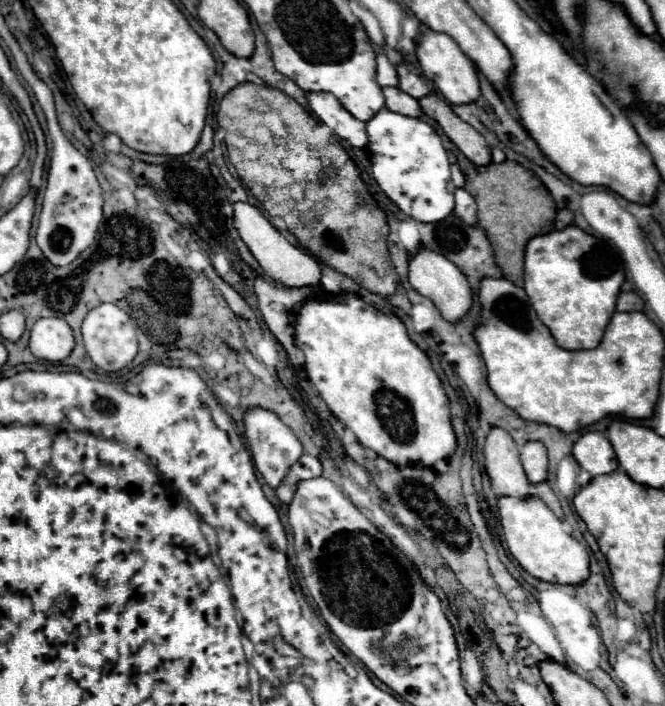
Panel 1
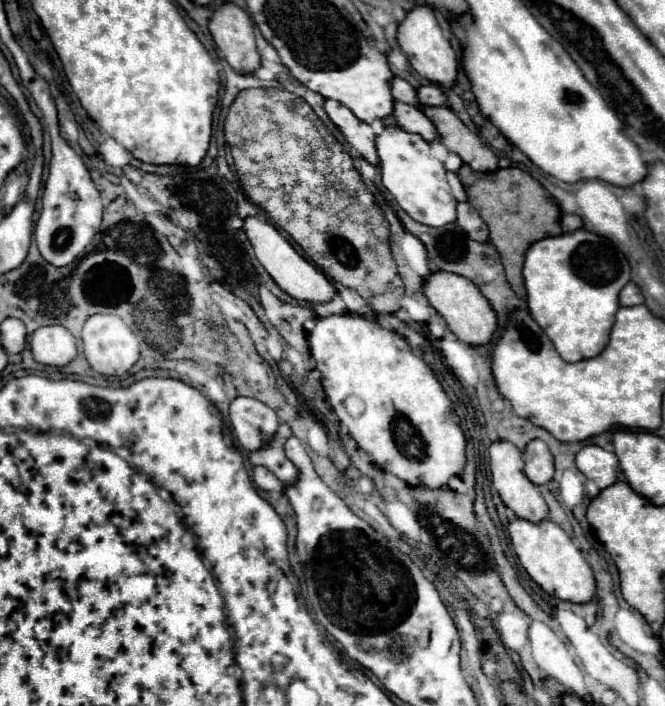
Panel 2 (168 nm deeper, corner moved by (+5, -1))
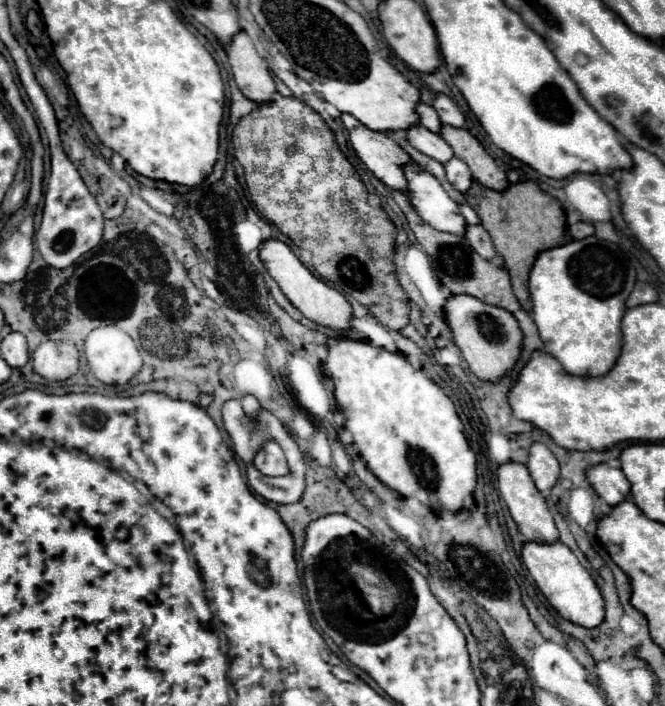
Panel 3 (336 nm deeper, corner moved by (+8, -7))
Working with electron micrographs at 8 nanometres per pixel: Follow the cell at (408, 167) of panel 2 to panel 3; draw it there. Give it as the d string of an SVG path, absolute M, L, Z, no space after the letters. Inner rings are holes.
M414 162L406 164L404 172L410 186L408 200L412 202L420 218L436 230L464 236L466 220L460 214L458 204L444 192L440 182Z

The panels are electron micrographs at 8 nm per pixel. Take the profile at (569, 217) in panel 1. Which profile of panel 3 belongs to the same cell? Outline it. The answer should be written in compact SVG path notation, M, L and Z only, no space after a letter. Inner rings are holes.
M576 222L570 226L570 236L574 240L582 240L582 238L588 238L594 234L594 226L590 222Z

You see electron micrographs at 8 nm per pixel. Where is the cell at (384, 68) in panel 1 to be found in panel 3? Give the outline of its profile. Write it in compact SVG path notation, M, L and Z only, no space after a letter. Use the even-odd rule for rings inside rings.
M418 104L418 114L420 114L420 124L426 126L430 132L434 134L440 134L440 128L442 128L442 122L438 118L438 112L434 112L432 106L428 104Z

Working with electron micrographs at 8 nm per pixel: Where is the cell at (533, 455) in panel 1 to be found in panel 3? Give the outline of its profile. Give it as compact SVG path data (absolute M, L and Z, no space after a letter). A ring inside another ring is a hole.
M534 442L530 448L530 458L528 458L528 470L536 482L536 488L540 492L550 490L558 478L560 478L560 466L554 454L548 450L546 444Z

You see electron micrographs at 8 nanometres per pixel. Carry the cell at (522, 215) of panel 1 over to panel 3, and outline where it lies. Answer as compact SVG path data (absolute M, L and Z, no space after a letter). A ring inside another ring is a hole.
M474 182L472 188L466 192L468 204L478 212L478 218L482 220L482 226L492 236L496 252L506 260L506 270L510 272L512 288L516 298L520 300L522 308L530 314L532 312L532 300L528 292L528 274L534 266L534 260L540 252L562 246L568 240L566 230L566 214L562 204L540 190L534 182L520 182L510 184L508 190L496 192L490 188L484 188L482 184Z

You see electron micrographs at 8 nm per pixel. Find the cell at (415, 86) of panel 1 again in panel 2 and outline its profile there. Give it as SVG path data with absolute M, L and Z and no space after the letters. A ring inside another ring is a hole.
M427 84L427 86L419 86L417 88L417 100L423 106L441 106L445 104L445 96L439 88L435 88L435 84Z

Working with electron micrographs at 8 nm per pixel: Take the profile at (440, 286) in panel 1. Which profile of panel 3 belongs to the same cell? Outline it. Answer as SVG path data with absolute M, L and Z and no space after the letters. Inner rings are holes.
M458 294L446 302L446 322L454 334L454 344L462 350L470 372L482 382L500 382L508 376L522 352L522 330L518 328L518 320L510 312L498 306L490 306L480 302L474 296Z

